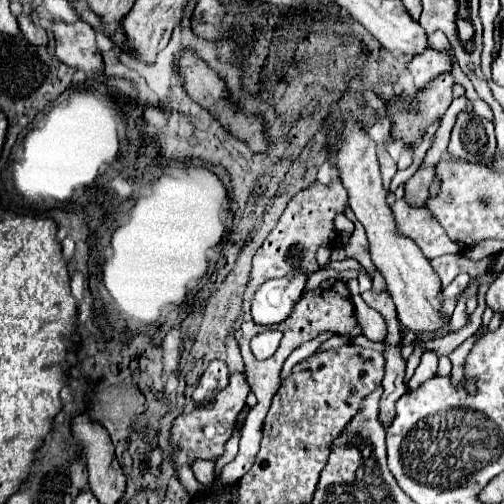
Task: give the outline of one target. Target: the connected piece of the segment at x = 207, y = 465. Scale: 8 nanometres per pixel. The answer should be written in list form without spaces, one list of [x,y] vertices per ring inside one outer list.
[[[194,462],[192,472],[204,486],[210,486],[214,482],[214,462]]]

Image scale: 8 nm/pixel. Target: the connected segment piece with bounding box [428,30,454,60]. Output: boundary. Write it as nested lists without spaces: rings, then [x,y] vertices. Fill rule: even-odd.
[[[438,30],[434,32],[434,34],[430,34],[428,38],[430,38],[430,46],[432,46],[432,48],[436,48],[436,50],[448,50],[450,58],[454,60],[450,46],[448,46],[448,44],[444,44],[444,42],[446,42],[446,36],[444,36],[444,33],[442,31]]]

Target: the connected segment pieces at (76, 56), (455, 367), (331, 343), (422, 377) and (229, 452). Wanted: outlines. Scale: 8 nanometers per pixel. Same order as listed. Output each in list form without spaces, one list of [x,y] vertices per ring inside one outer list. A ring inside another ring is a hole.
[[[54,22],[52,34],[56,38],[56,56],[66,66],[86,72],[86,80],[96,80],[96,74],[104,72],[104,60],[96,46],[96,32],[90,24]]]
[[[480,326],[476,334],[472,334],[466,342],[462,342],[462,344],[460,344],[452,354],[450,354],[450,360],[452,360],[452,380],[454,380],[454,382],[460,380],[460,378],[464,378],[462,364],[464,364],[464,360],[466,360],[466,356],[468,356],[468,350],[474,346],[476,338],[478,338],[480,334],[484,334],[486,330],[488,330],[488,326]]]
[[[358,324],[358,326],[354,328],[354,330],[351,330],[350,332],[343,335],[336,334],[327,341],[323,342],[317,349],[315,354],[348,344],[352,337],[360,334],[362,334],[362,327],[360,326],[360,324]]]
[[[426,351],[421,358],[419,366],[409,380],[410,389],[415,390],[420,384],[435,376],[437,367],[438,356],[434,352]]]
[[[236,428],[234,434],[232,434],[232,438],[226,442],[226,452],[216,460],[216,476],[220,474],[220,468],[226,466],[226,464],[238,454],[238,442],[240,442],[240,432],[238,432],[238,428]]]

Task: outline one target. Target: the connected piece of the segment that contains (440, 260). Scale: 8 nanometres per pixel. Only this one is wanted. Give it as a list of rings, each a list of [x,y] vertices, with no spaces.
[[[444,254],[444,256],[438,256],[434,260],[430,260],[434,272],[440,276],[440,282],[442,282],[442,288],[446,288],[446,284],[452,282],[454,276],[458,276],[460,272],[466,272],[470,276],[478,276],[478,274],[484,274],[490,264],[494,262],[496,256],[488,256],[480,262],[472,262],[468,260],[466,256],[462,254]]]

